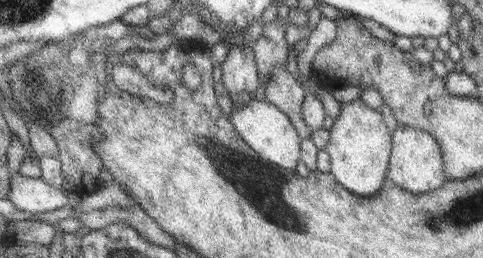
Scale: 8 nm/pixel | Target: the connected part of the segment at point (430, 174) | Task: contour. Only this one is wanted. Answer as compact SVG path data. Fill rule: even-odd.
M399 126L390 135L390 159L386 178L413 195L437 189L446 180L442 173L442 158L437 142L427 132L417 128Z

